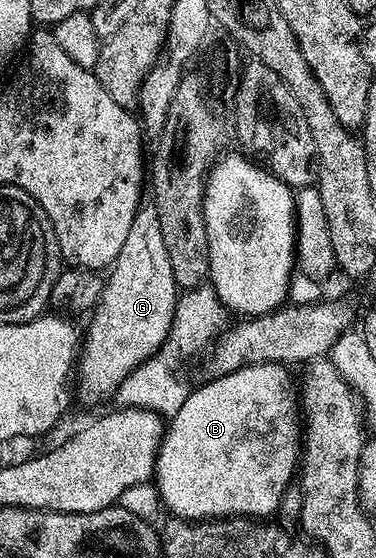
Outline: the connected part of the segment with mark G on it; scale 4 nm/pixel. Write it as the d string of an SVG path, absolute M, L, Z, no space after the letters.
M153 205L140 206L139 212L133 217L129 234L125 237L125 245L121 245L121 253L117 253L109 274L106 276L99 303L90 312L91 324L87 331L85 327L85 338L77 360L77 399L91 407L105 402L110 395L112 398L129 377L129 373L154 357L173 334L176 324L175 309L181 298L181 291L174 281L161 231L161 220L157 218L157 209Z

